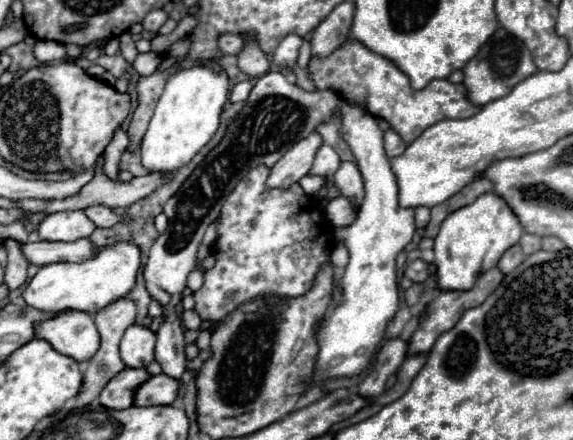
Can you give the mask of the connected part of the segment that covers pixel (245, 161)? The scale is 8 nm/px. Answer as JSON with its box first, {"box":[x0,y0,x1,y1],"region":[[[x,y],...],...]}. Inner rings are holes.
{"box":[143,72,325,378],"region":[[[281,72],[263,74],[261,78],[257,78],[243,112],[227,128],[219,146],[215,146],[205,156],[205,160],[193,170],[193,174],[185,180],[179,192],[167,200],[165,214],[169,218],[169,228],[151,246],[149,260],[143,268],[143,278],[149,294],[165,306],[165,322],[157,330],[155,360],[161,364],[167,376],[181,378],[187,368],[187,342],[183,338],[181,320],[175,312],[175,306],[181,302],[181,292],[185,288],[189,272],[195,270],[197,248],[203,240],[207,226],[215,222],[231,188],[251,166],[273,166],[291,146],[309,136],[317,128],[317,124],[323,122],[323,114],[319,110],[319,102],[323,102],[323,98],[325,92],[305,92],[299,86],[287,82]]]}

